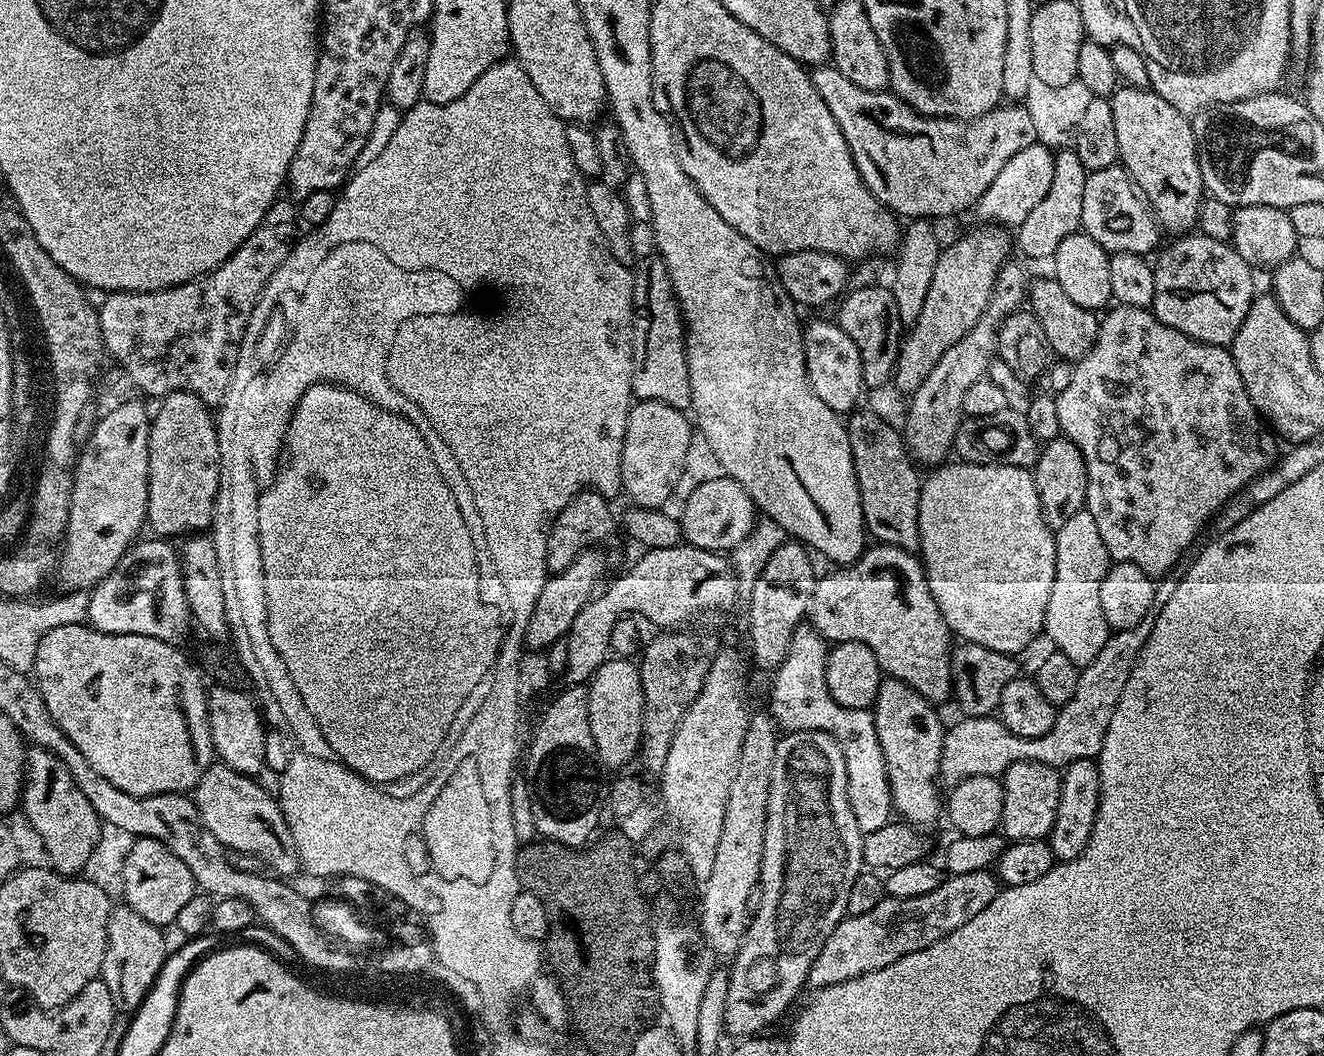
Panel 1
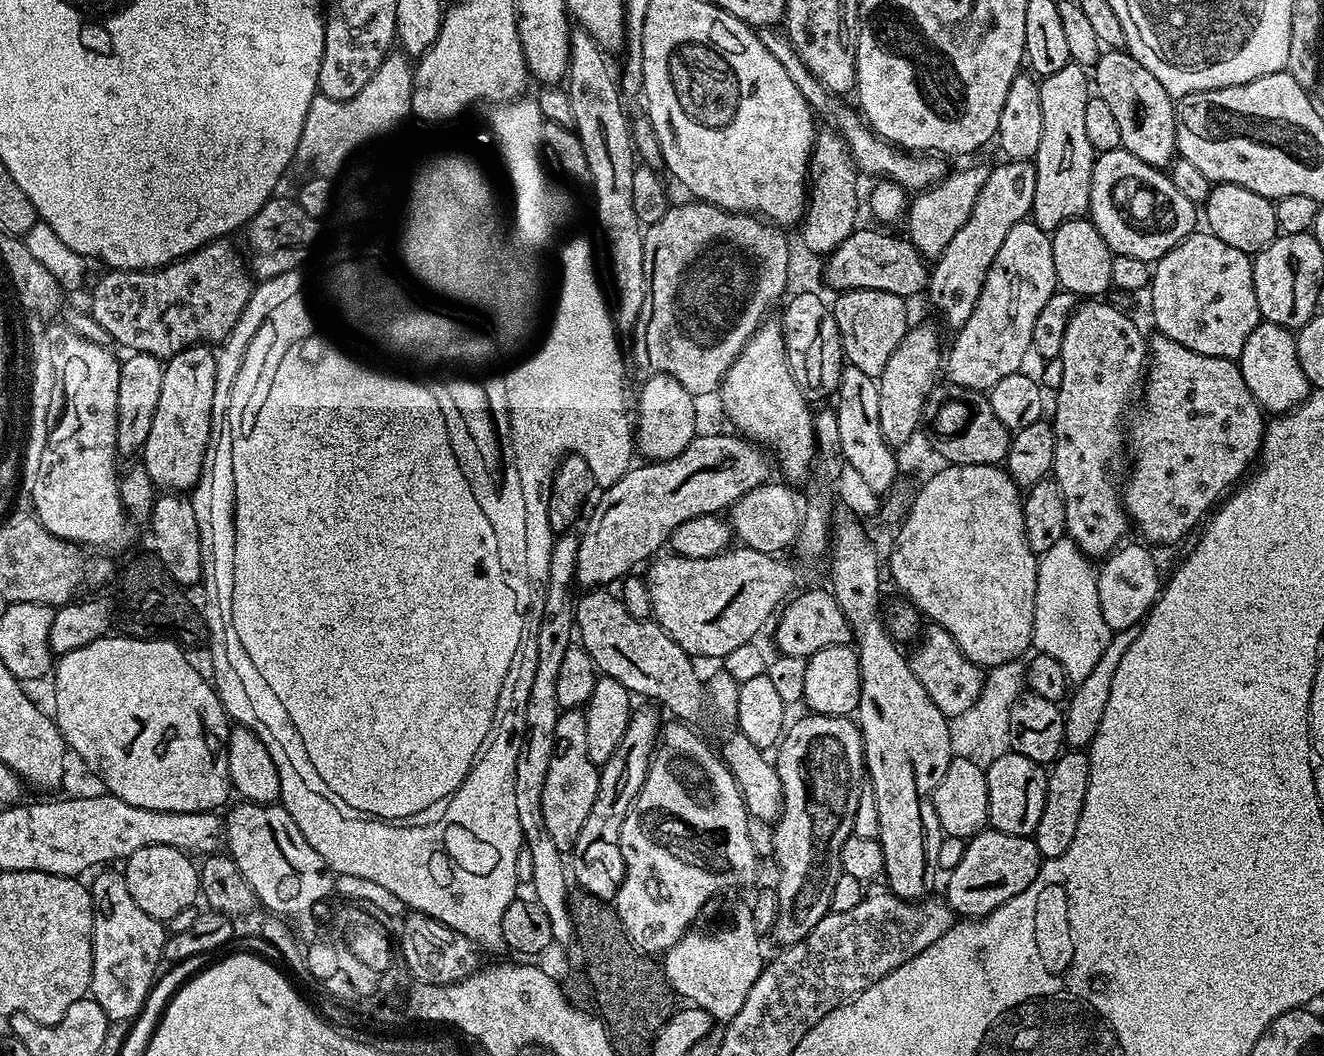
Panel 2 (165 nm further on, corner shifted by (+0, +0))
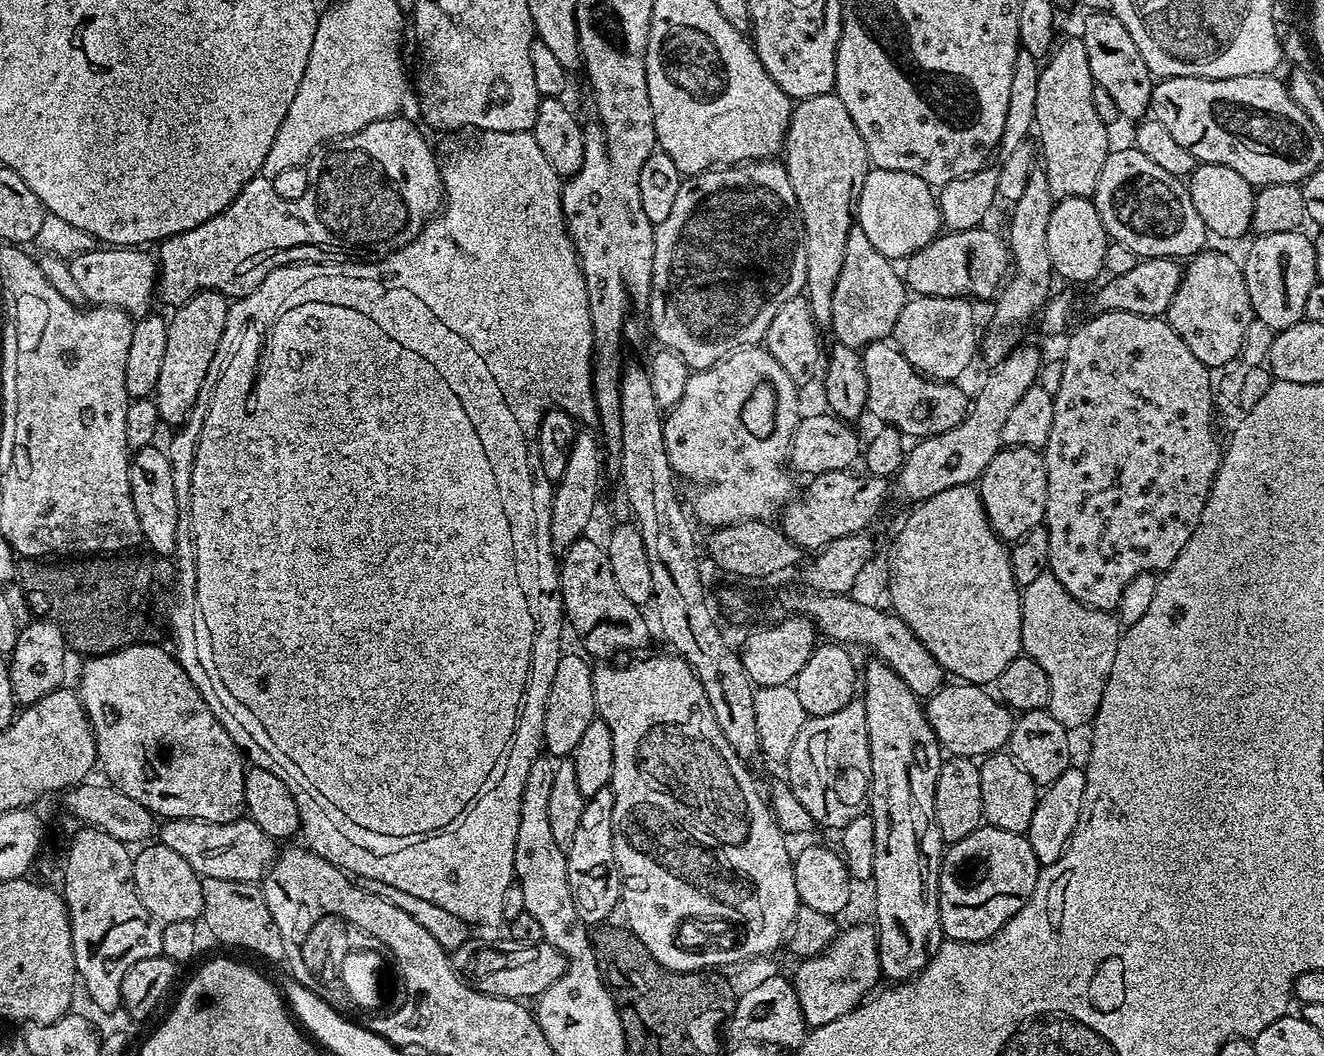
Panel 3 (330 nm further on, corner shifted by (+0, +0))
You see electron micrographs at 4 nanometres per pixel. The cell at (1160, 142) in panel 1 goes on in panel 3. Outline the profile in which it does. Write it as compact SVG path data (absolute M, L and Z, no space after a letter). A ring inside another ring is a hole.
M1092 10L1085 16L1088 17L1084 20L1082 39L1086 46L1086 58L1090 58L1090 74L1096 87L1106 90L1106 94L1114 98L1114 106L1118 106L1123 119L1131 122L1145 119L1152 107L1154 77L1142 54L1138 54L1138 46L1134 46L1130 30L1122 26L1116 13L1111 10Z

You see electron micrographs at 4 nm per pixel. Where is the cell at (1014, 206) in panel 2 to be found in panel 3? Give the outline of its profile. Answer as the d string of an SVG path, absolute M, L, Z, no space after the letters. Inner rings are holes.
M916 296L909 299L904 305L902 314L898 314L894 343L900 352L910 362L910 366L916 369L921 376L927 376L929 380L959 381L960 375L972 364L972 359L978 356L978 336L976 340L976 316L972 313L974 307L971 299L962 296Z

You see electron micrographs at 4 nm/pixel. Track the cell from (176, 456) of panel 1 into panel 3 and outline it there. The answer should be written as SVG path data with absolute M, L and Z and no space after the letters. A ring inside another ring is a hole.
M200 292L171 313L162 374L158 377L158 386L154 393L160 419L165 425L183 425L192 413L198 398L198 390L202 390L202 382L206 382L210 362L214 362L218 342L222 342L222 330L226 330L229 303L229 297L223 296L220 292Z

